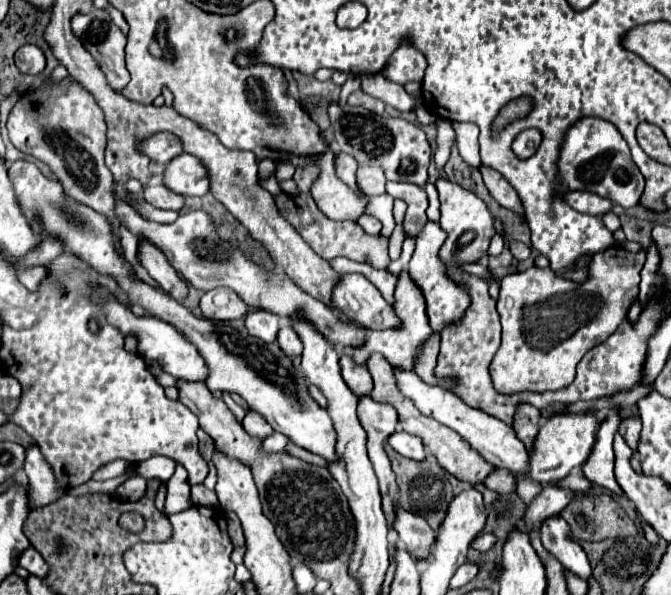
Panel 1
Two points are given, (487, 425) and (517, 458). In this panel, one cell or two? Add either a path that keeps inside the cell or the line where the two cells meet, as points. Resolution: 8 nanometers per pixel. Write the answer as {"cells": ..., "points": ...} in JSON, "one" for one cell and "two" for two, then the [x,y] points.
{"cells":"one","points":[[499,446]]}

